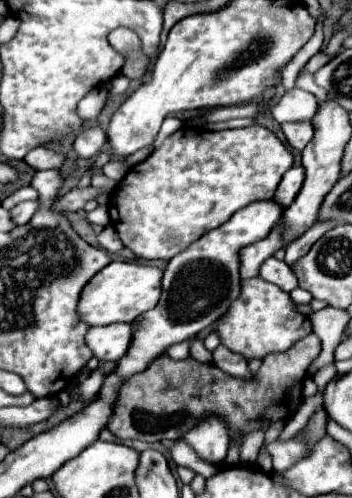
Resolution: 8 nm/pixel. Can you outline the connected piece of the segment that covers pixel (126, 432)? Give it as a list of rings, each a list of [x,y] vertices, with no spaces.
[[[311,333],[305,339],[297,341],[289,351],[283,353],[269,353],[259,371],[253,373],[249,379],[243,377],[233,377],[225,371],[221,371],[215,365],[205,365],[195,359],[185,359],[185,361],[175,361],[167,353],[159,355],[153,359],[145,371],[125,379],[119,389],[117,389],[117,399],[113,403],[113,413],[107,421],[107,429],[117,435],[119,439],[139,439],[145,443],[155,443],[163,439],[181,439],[187,431],[191,431],[197,423],[201,423],[205,417],[217,415],[225,421],[229,429],[229,439],[243,443],[243,437],[251,431],[267,431],[271,423],[275,421],[287,421],[291,415],[297,413],[299,405],[303,403],[303,381],[307,377],[307,369],[317,359],[321,351],[321,339]]]

